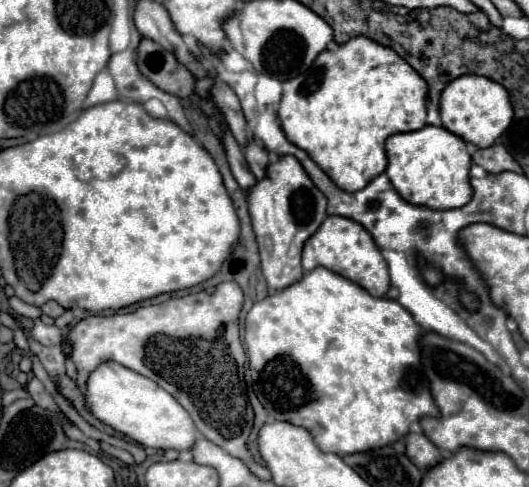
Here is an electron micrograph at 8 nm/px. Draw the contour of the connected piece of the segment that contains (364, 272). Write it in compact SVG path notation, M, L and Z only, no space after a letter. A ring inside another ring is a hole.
M328 216L320 224L320 228L306 240L304 250L302 250L302 268L304 272L310 272L314 270L314 266L324 266L352 280L354 284L362 286L372 296L386 296L390 288L388 264L378 252L374 238L370 238L370 232L364 226L344 216Z

